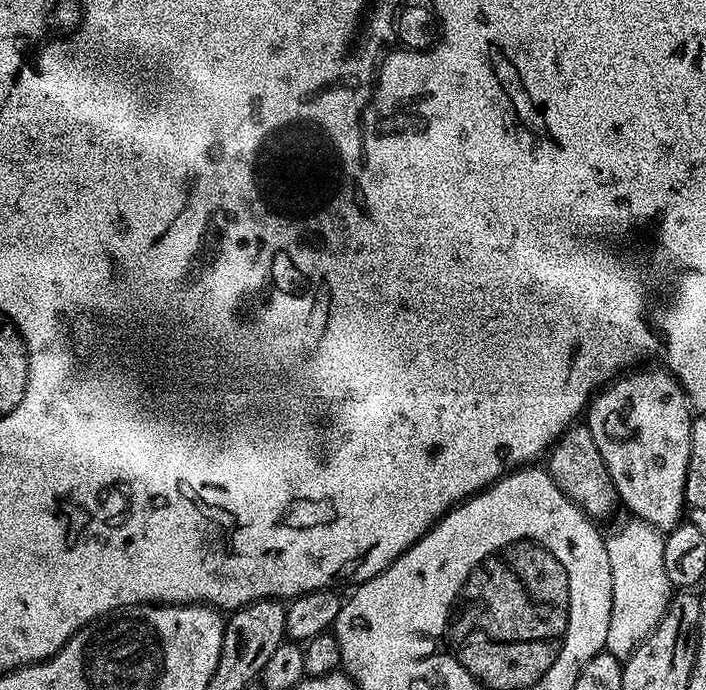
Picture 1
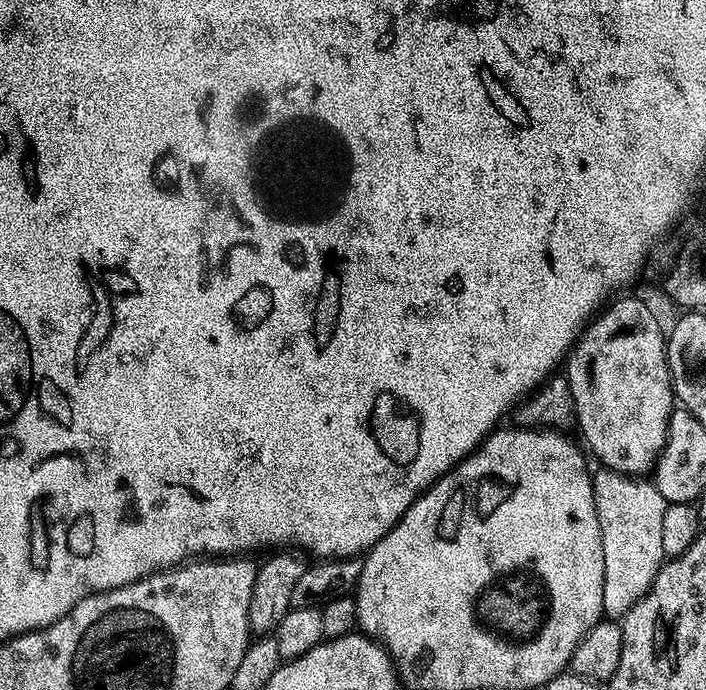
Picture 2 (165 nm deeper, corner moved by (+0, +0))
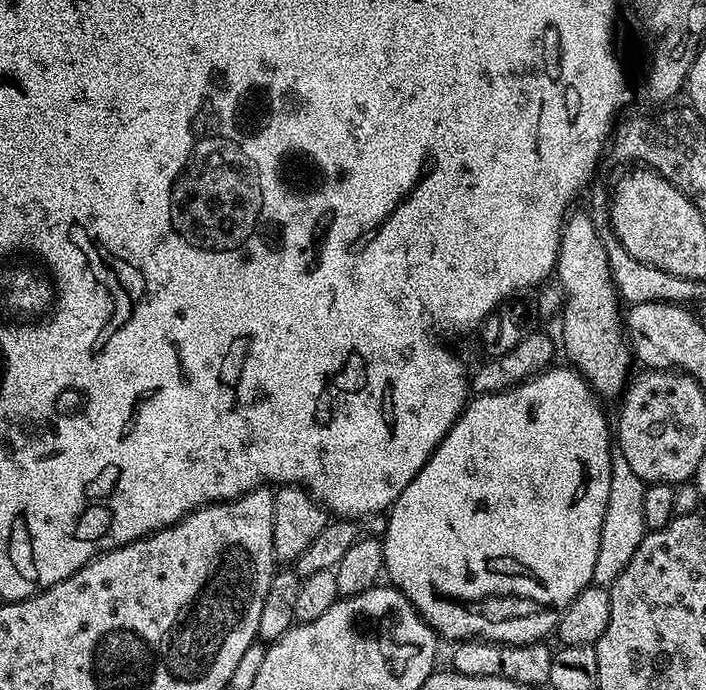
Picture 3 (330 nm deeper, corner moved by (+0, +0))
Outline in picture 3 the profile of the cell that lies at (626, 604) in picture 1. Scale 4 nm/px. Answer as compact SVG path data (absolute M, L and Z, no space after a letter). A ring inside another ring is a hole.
M613 455L610 466L610 498L606 502L606 518L602 522L602 538L598 542L598 558L594 562L592 584L610 586L626 570L626 562L638 550L646 531L642 518L642 498L646 481L634 474L630 462L622 455Z

